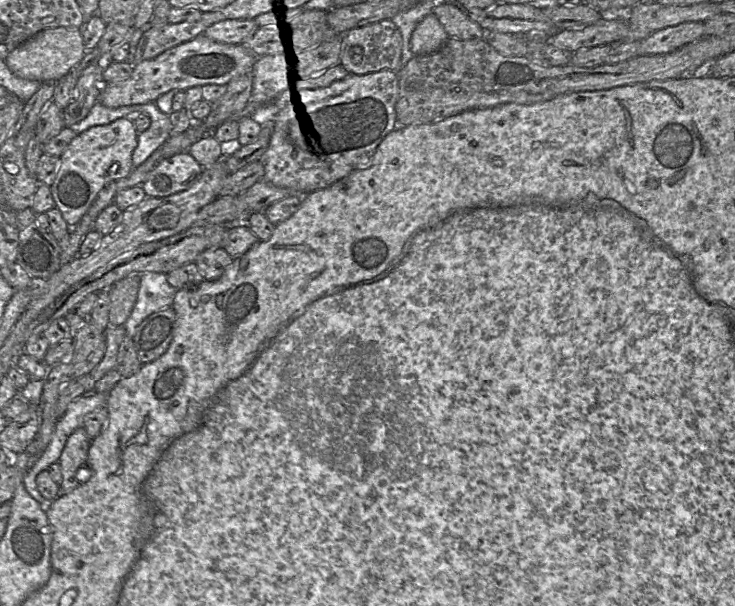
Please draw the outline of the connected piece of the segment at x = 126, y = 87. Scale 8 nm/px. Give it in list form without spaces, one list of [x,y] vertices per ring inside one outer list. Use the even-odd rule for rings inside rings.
[[[200,34],[153,59],[134,65],[129,79],[120,83],[104,83],[98,102],[109,108],[117,108],[155,102],[159,96],[171,90],[185,91],[205,85],[226,86],[234,78],[251,72],[257,58],[241,44],[218,43]]]

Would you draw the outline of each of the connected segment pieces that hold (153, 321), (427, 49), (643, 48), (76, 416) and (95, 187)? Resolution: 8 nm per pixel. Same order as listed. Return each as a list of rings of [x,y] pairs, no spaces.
[[[167,308],[149,315],[132,337],[139,361],[147,364],[162,356],[168,349],[175,329],[176,315]]]
[[[434,14],[425,16],[414,29],[410,50],[414,55],[424,55],[438,50],[449,36]]]
[[[684,22],[655,31],[640,44],[639,55],[668,54],[704,37],[704,23]]]
[[[108,393],[84,394],[69,403],[64,415],[58,420],[52,438],[42,455],[26,471],[23,485],[30,496],[39,504],[47,507],[48,503],[37,489],[36,476],[57,462],[68,437],[79,427],[84,426],[88,413],[99,407],[107,407]]]
[[[119,118],[77,134],[59,157],[60,166],[50,191],[69,231],[80,222],[108,183],[127,177],[133,170],[132,153],[137,145],[137,135],[129,118]]]

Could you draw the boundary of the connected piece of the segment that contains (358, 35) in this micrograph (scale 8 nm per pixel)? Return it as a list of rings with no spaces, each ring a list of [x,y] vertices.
[[[391,19],[353,28],[342,35],[340,64],[352,74],[366,74],[383,69],[399,71],[402,64],[403,38]]]

